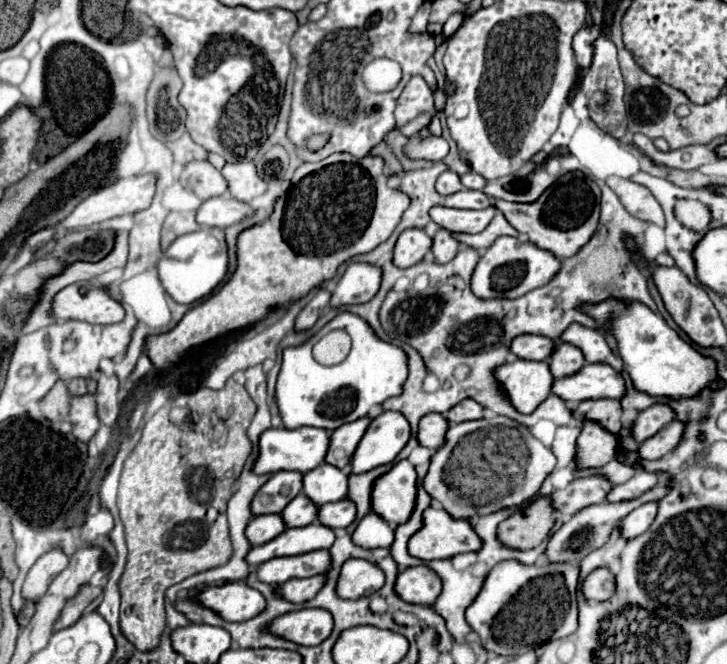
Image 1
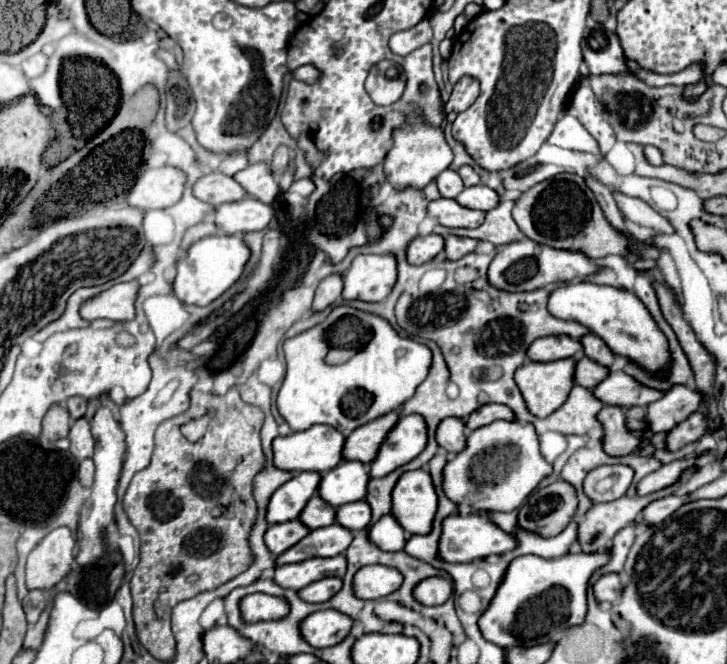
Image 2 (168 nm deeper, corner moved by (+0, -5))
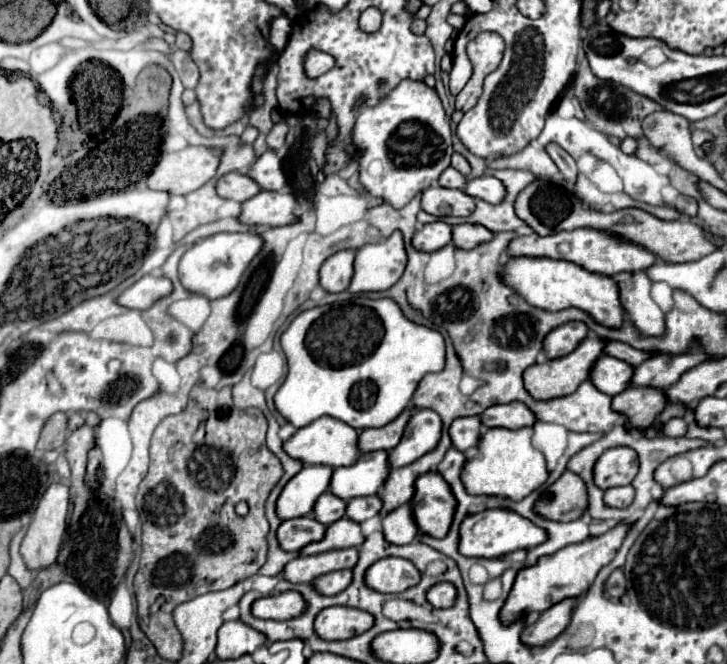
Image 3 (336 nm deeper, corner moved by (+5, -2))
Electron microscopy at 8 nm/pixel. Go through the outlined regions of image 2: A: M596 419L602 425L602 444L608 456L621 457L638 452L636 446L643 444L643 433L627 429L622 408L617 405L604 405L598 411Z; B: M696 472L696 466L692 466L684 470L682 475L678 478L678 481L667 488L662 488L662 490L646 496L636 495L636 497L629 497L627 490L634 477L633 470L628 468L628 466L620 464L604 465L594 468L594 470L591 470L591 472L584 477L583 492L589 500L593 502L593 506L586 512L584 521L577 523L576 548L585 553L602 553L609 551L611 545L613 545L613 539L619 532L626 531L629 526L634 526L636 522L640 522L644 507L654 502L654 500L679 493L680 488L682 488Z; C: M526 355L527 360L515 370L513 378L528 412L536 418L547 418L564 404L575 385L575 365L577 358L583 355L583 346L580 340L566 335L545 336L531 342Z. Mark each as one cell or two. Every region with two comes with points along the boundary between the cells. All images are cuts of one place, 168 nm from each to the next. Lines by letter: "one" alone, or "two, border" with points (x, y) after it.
A: one
B: two, border (626, 495), (624, 494), (611, 501), (593, 504)
C: two, border (576, 358), (574, 356), (563, 357), (543, 362), (532, 359), (527, 360)

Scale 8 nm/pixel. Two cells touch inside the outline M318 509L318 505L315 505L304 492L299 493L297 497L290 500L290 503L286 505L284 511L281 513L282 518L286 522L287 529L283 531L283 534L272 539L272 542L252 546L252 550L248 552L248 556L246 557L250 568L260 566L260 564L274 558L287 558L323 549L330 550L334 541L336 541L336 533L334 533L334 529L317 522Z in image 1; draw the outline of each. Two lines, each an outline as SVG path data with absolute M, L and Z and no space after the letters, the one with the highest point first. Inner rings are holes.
M304 492L290 500L281 515L287 528L306 527L318 520L318 505L315 505Z
M320 522L310 523L306 527L287 528L283 534L272 539L272 542L252 546L246 560L250 568L255 568L274 558L287 558L323 549L330 550L334 541L336 541L334 529Z

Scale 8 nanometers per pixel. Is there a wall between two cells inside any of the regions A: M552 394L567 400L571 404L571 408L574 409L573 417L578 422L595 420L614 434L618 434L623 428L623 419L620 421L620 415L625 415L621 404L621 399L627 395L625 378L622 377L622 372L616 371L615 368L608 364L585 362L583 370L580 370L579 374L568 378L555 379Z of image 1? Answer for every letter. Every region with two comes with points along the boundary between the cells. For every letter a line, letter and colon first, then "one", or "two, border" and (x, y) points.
A: two, border (620, 400), (605, 397), (590, 398), (581, 402), (574, 409)

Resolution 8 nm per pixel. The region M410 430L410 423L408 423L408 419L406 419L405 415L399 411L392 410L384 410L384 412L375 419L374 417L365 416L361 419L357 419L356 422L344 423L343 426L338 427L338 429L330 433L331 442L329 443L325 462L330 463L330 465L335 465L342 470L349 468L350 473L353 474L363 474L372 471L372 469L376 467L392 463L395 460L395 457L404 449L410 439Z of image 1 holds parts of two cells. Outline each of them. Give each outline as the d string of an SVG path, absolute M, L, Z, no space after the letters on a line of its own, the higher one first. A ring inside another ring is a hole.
M384 410L364 433L352 457L350 473L363 474L392 463L410 439L410 423L399 411Z
M365 416L357 419L356 422L344 423L343 426L331 432L331 442L329 443L325 462L342 470L348 469L351 466L356 448L359 447L364 433L371 426L373 420L374 417Z

